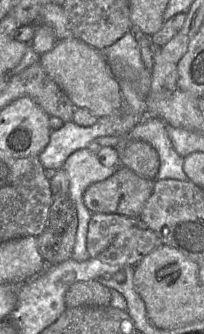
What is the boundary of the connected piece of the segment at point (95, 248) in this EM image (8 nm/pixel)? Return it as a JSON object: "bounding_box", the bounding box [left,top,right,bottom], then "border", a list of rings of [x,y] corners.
{"bounding_box":[87,214,163,266],"border":[[[92,214],[88,225],[87,250],[91,258],[109,265],[135,266],[147,254],[163,243],[158,235],[139,217],[127,217],[120,214]]]}

